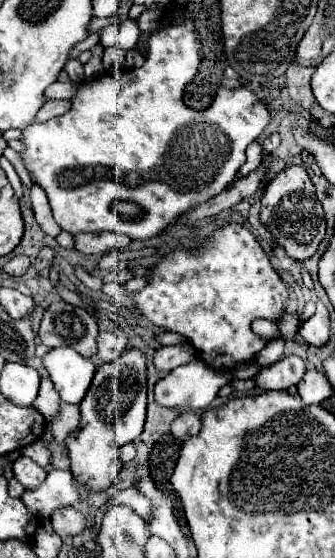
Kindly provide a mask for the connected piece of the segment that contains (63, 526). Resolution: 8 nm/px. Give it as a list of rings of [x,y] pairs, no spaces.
[[[73,507],[57,509],[51,515],[51,523],[53,523],[55,533],[61,535],[61,537],[75,537],[75,535],[81,535],[87,529],[85,515],[77,509],[73,509]]]

